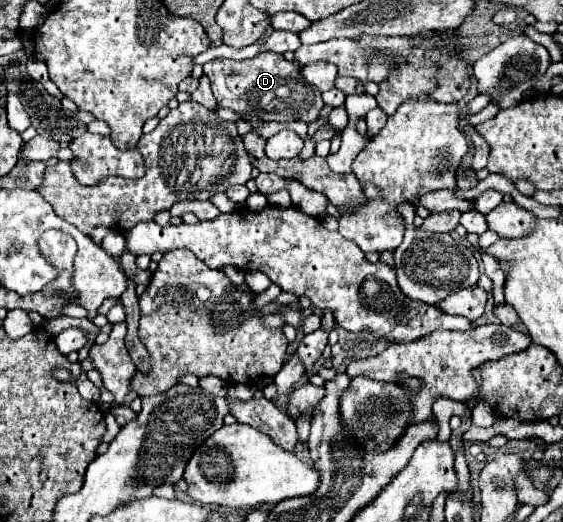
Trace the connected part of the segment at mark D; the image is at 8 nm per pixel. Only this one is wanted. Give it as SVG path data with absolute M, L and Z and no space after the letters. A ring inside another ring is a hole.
M262 52L252 60L212 60L204 64L204 74L212 82L212 92L220 108L230 108L240 116L254 114L264 122L292 122L302 120L306 124L320 116L324 106L322 92L302 78L302 66L284 60L282 54Z

